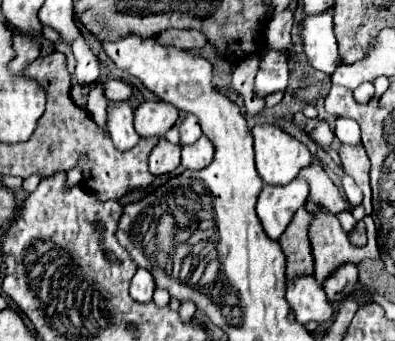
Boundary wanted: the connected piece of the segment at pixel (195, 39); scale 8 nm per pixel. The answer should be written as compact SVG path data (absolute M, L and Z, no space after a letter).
M166 30L156 34L154 40L162 46L176 46L182 50L202 48L206 44L206 36L198 30Z

